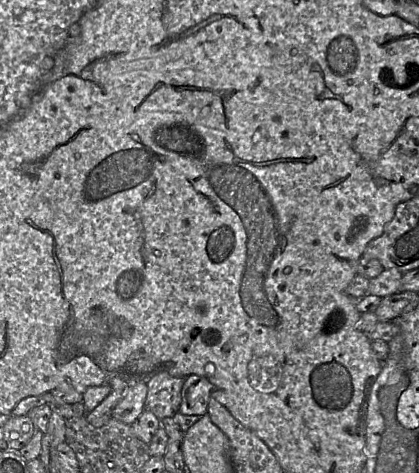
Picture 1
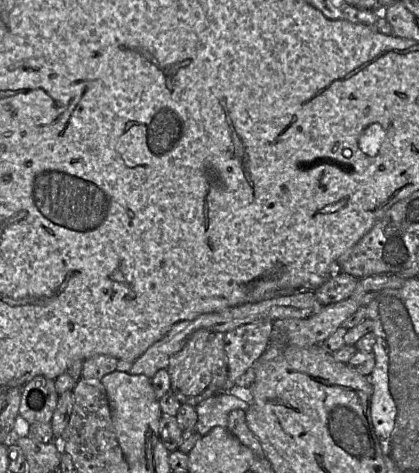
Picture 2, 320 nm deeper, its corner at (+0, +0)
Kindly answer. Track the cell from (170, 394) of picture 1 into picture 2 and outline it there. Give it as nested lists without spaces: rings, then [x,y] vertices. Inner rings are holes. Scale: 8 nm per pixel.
[[[199,329],[190,336],[185,346],[170,358],[166,368],[171,381],[170,390],[182,405],[196,406],[203,400],[230,389],[224,340],[223,332]]]

